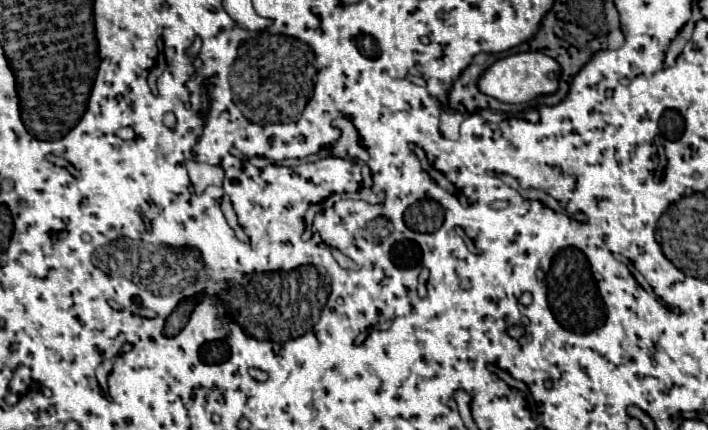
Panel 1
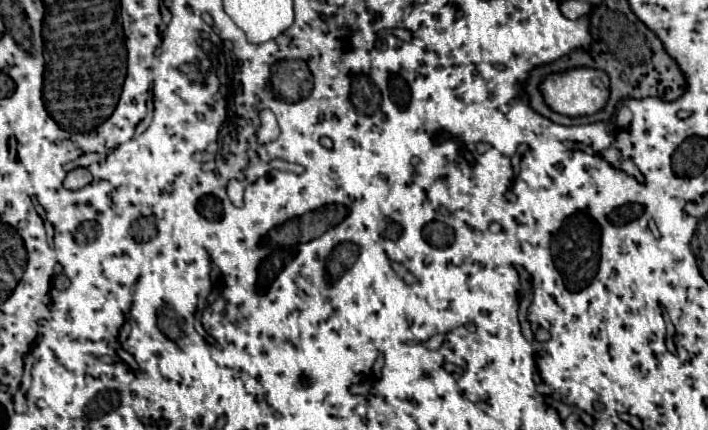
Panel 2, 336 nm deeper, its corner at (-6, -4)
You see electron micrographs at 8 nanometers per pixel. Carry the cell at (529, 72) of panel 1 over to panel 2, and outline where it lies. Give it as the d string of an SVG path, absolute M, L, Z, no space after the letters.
M576 67L576 69L568 69L568 71L562 71L562 73L548 75L540 83L538 89L540 89L546 105L552 111L560 113L560 115L568 115L568 117L592 115L592 113L600 111L602 105L606 103L606 97L608 97L608 77L606 77L606 73L602 73L598 69Z

